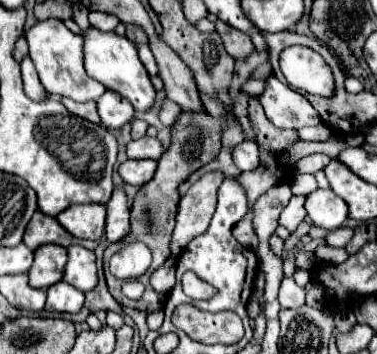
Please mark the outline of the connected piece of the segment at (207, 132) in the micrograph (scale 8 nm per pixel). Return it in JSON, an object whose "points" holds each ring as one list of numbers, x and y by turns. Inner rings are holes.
{"points":[[182,112,180,118,176,120,176,124,172,126,172,144,170,148,166,150,166,156,164,160,158,160,158,170,154,174,154,178,144,184,136,198,134,198,134,204,130,208,130,232,128,236,124,236,122,240,114,242,114,244,108,244,108,248,104,250,104,274,106,274,106,282,108,282,108,290,110,294,114,296,114,300,120,304,120,306,130,306,134,310,142,310,146,314,152,314,152,312,158,312,162,310,162,306,158,306,164,298,160,294,156,294,154,290,146,290,146,296,142,300,130,300,122,294,122,280,114,278,108,270,108,262,110,262,110,256,114,252,118,252,118,248,130,244,130,242,144,242,150,250,152,250,152,264,164,264,164,260,168,258,170,254,170,238,172,238,172,230,174,230,174,224,176,224,176,210,178,210,178,202,180,202,180,194,178,194,178,186,192,174,196,172,198,168,202,168,204,164,212,162,218,154,220,154,220,134,222,134,222,126,226,122,222,118,212,118,208,112,202,112,202,114,190,114,190,112],[144,208,150,210,150,216,144,216],[146,220,152,220,152,224,158,228,158,232,150,232,150,226,146,224]]}

